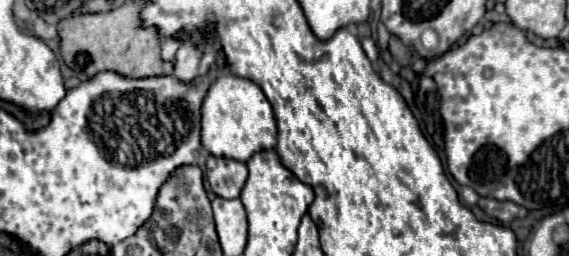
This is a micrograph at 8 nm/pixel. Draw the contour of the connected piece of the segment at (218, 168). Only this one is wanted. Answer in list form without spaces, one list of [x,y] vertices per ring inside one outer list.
[[[210,156],[206,162],[206,178],[218,196],[238,198],[248,178],[248,168],[244,162],[238,160]]]

